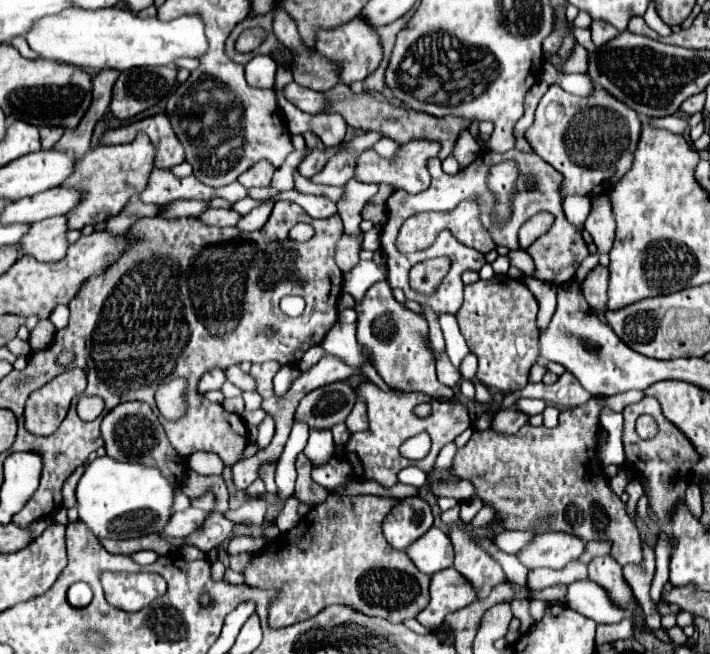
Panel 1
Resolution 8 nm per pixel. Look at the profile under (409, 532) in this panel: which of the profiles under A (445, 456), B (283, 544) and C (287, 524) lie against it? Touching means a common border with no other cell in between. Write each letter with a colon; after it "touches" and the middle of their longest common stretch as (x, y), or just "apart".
A: apart
B: touches (383, 532)
C: apart

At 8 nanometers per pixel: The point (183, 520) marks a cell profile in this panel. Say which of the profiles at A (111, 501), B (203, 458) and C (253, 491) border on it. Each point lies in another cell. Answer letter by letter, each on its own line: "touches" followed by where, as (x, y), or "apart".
A: touches (167, 524)
B: apart
C: apart

